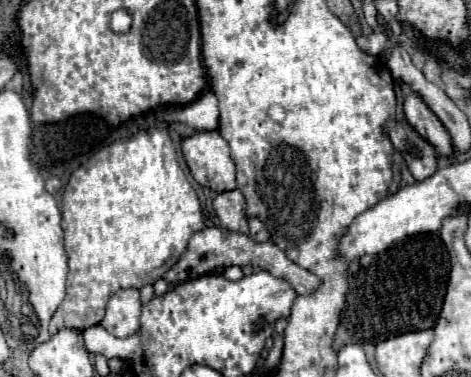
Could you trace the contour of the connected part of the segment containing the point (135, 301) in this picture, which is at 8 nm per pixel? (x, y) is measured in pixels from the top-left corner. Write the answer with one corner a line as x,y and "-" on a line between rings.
138,288
118,290
108,300
106,314
100,326
120,338
134,334
140,326
140,290

